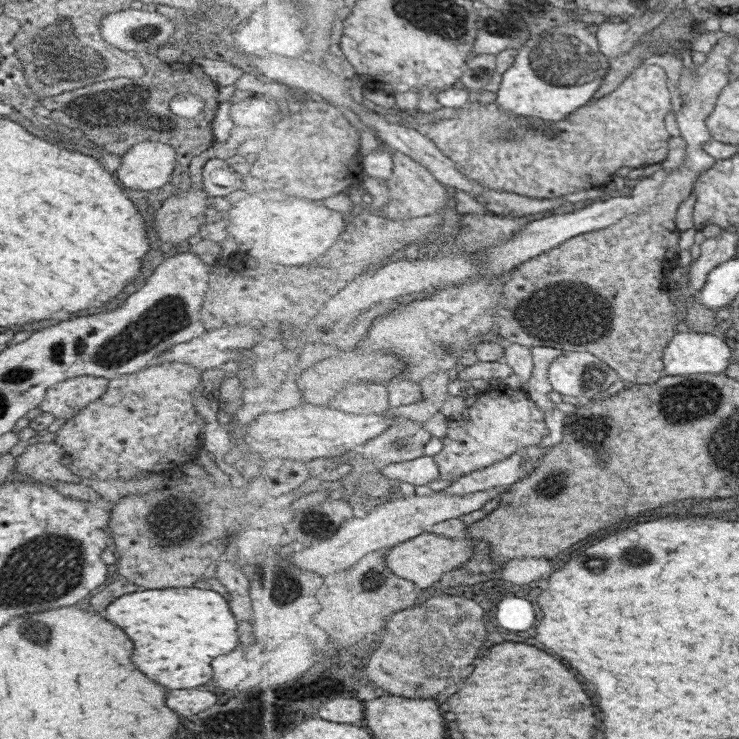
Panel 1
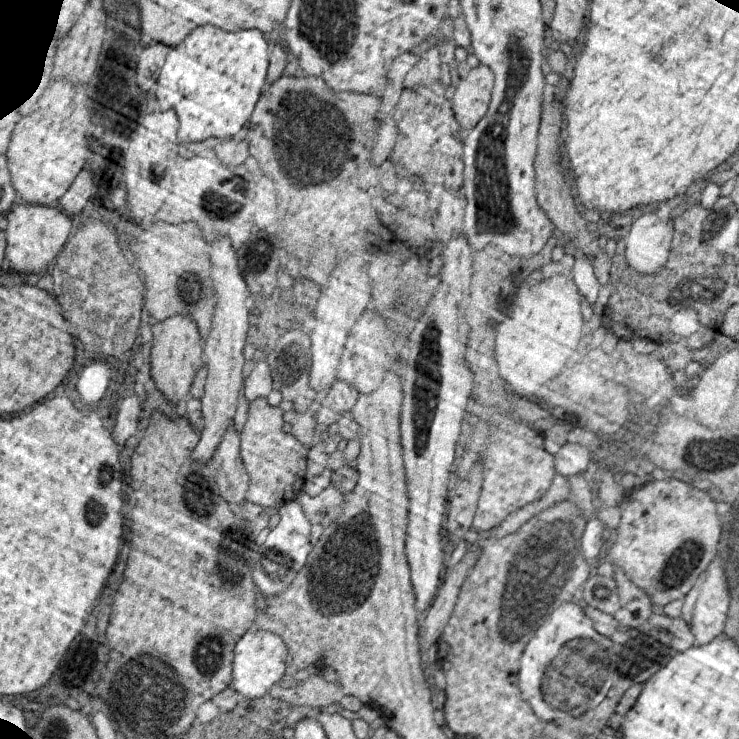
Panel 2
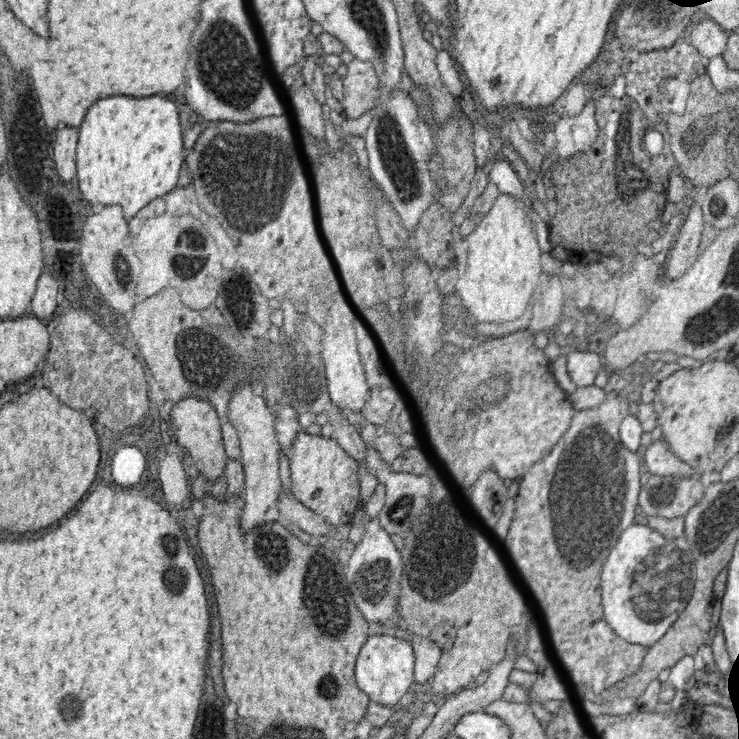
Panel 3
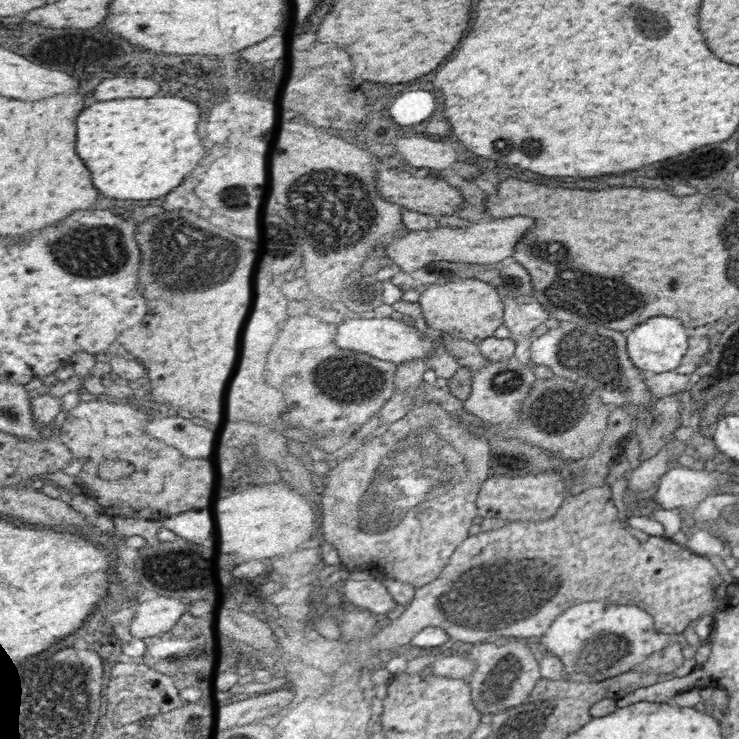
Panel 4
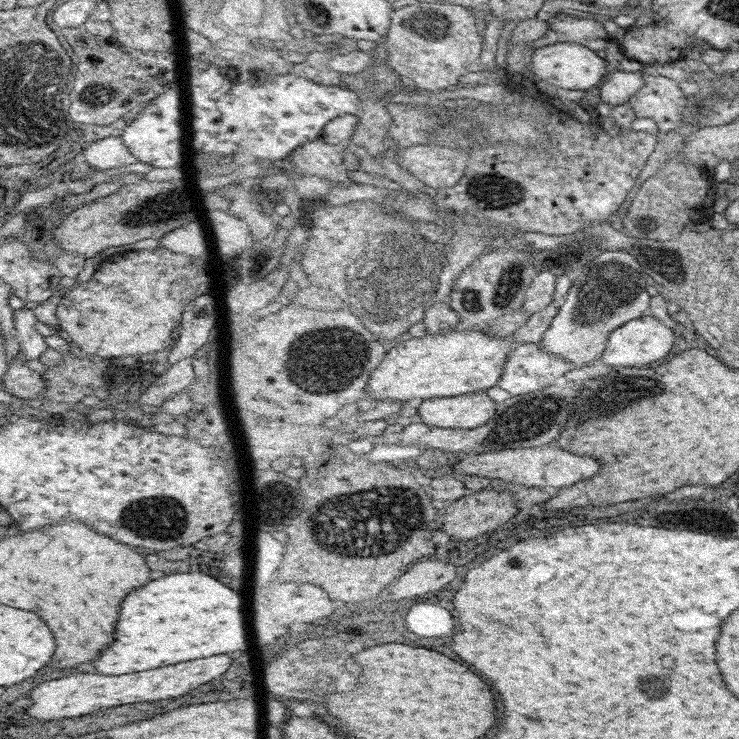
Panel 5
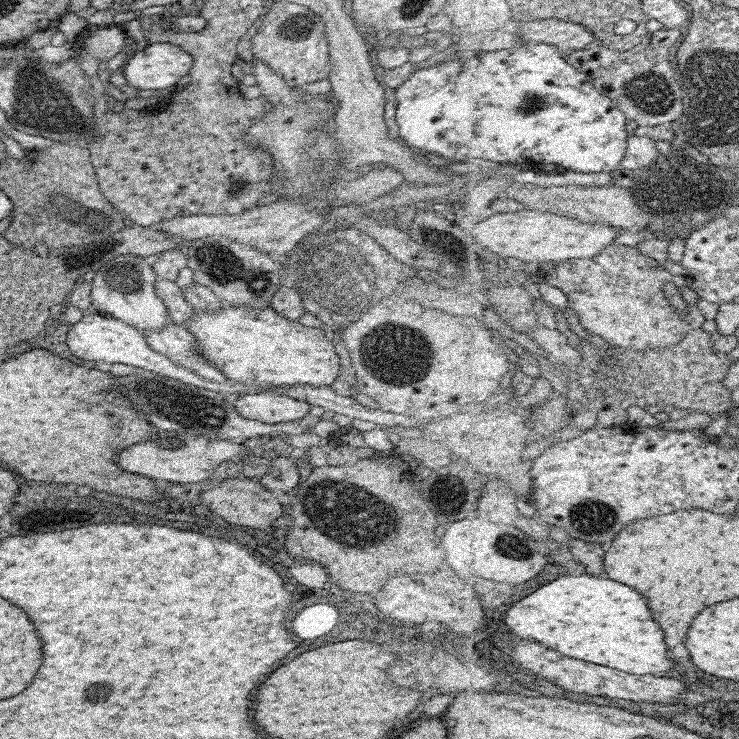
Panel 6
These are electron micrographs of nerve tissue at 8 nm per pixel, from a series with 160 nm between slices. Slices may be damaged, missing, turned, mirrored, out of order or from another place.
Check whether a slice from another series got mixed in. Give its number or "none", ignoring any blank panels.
none

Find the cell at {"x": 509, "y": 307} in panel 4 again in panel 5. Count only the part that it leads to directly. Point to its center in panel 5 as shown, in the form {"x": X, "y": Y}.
{"x": 530, "y": 369}

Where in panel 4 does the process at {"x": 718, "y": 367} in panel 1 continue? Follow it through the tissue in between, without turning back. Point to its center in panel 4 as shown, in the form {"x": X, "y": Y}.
{"x": 661, "y": 343}

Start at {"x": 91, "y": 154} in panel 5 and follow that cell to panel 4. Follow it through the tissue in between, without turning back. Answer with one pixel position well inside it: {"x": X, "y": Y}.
{"x": 154, "y": 616}

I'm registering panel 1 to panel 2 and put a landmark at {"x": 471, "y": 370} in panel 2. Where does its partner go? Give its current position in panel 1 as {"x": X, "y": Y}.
{"x": 327, "y": 277}

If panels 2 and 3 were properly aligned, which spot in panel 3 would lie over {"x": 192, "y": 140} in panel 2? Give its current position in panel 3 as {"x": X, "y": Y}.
{"x": 130, "y": 216}

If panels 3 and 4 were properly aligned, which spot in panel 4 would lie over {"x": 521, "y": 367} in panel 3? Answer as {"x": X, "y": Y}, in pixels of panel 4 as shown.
{"x": 372, "y": 535}

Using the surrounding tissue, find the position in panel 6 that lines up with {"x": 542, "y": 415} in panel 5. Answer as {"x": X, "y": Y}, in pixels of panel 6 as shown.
{"x": 187, "y": 414}

